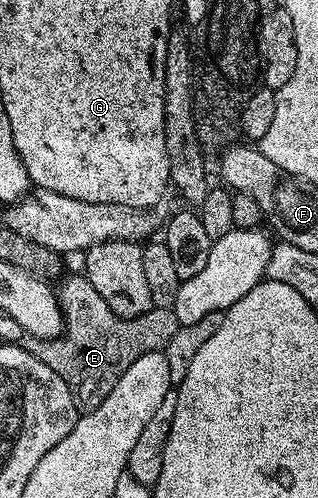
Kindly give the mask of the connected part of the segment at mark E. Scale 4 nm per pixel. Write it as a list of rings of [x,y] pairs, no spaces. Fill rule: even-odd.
[[[85,275],[69,276],[61,279],[56,290],[63,316],[63,334],[70,334],[70,342],[66,342],[66,354],[70,354],[70,358],[66,358],[66,362],[74,366],[74,370],[66,370],[62,380],[72,392],[79,411],[85,412],[95,410],[107,399],[120,376],[140,356],[165,351],[168,340],[176,336],[179,324],[173,309],[164,307],[153,307],[138,317],[118,317]]]

